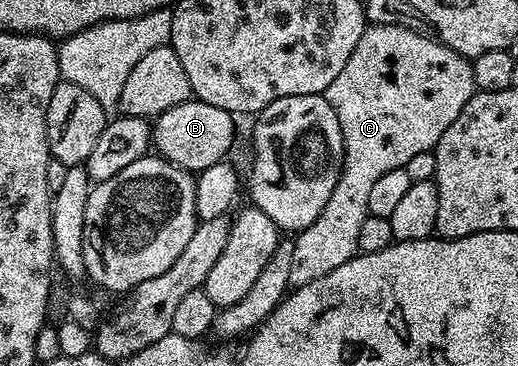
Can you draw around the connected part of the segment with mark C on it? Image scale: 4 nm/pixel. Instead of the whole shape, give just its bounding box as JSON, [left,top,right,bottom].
[289,24,477,288]

